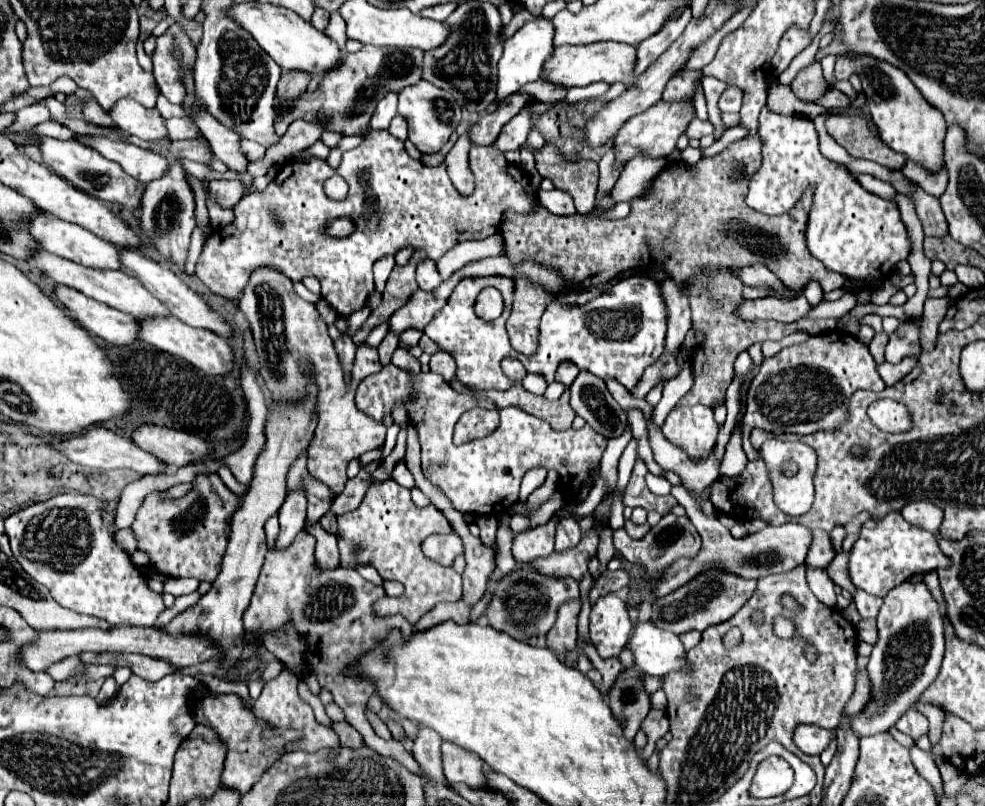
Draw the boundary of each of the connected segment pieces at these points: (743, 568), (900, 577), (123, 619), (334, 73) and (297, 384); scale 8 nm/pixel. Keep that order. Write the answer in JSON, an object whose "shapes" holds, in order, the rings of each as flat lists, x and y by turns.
{"shapes":[[[672,485,670,491,678,503,686,509,690,521,694,523,694,527,698,529,700,537,702,537,702,549,698,553,696,559,692,561,678,561,676,565,672,565,672,569,668,569,668,573,664,573,664,581,660,581,660,589,656,589,656,599,670,593,672,589,684,585,684,581,692,579,696,575,696,571,704,571,704,569,732,569,732,573,740,573,740,577,748,577,748,579,760,579,772,573,784,573,788,569,794,569,796,565,804,563,810,543,812,543,812,531,806,525,800,523,784,523,780,527,764,527,758,533,752,533,744,539,734,539,730,535,730,531,712,517,704,517,700,513,700,507,692,501,692,497,688,495,688,491,682,485]],[[892,513,884,517,884,521,866,521,860,529,860,537,850,551,848,573,852,583,878,597,886,597,886,593,900,583,908,581,914,575,924,575,940,567,950,567,950,559,942,553,936,537,932,533,924,533,916,525,904,521,900,513]],[[68,493,68,495,56,495,56,497,52,497,52,499,44,501,44,503,34,503,34,505,30,505,30,507,26,507,26,509,20,509,18,513,12,513,12,515,6,517,6,521,4,521,4,525,6,525,6,535,10,537,12,553,14,553,16,561,22,565,22,569,24,569,30,577,34,577,36,581,40,581,42,585,46,585,48,591,52,593,54,601,60,603,62,607,72,609,72,611,76,611,76,613,100,617,100,619,108,621,110,625,142,625,142,627,152,627,152,625,156,623,158,615,166,609,166,607,164,607,164,601,162,601,164,595,162,595,162,593,154,593,154,591,148,589,146,579,144,579,144,577,140,575,140,571,134,567,134,563,130,561,130,557,122,551,122,547,114,541,114,531,116,531,116,527,112,527,112,529,106,529,106,527,104,527,104,523,102,523,102,509,104,509,104,507,106,507,104,501,100,501,100,499,92,497,92,495,86,495,86,503,80,503,74,495]],[[364,45,360,51,344,55,344,61,332,69,330,73,326,73,326,77,322,79,320,87,314,93,304,93,298,101,292,103,292,109,282,113,280,119,276,119,274,127,278,135,284,135,290,121,294,119,306,119,306,121,320,121,326,125,328,131,340,131,344,135,362,135,368,129,368,121,376,109,376,101,388,91,394,89,396,93,408,85,414,85,416,81,422,79,422,65,424,65,424,51,422,49,396,49,396,47,372,47,372,45]],[[260,269,250,277,250,283,244,289,238,307,250,321,256,351,260,357,260,375,272,395,272,403,300,403,308,397,308,383,316,383,318,427,308,450,307,467,312,476,334,491,334,495,340,495,348,481,348,463,370,449,382,447,386,437,386,427,358,411,354,403,358,383,382,369,376,349,366,347,364,343,358,347,352,369,352,383,344,385,342,367,334,349,334,341,328,335,326,323,320,319,312,303,300,299,294,293,292,281,282,273,276,273,274,269]]]}

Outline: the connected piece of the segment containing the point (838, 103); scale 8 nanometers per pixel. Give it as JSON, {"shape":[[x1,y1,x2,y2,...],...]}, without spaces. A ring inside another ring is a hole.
{"shape":[[830,89,830,91,826,93,826,97,820,99,818,103,824,105,824,107,828,107,828,109,830,109,830,107,850,107,850,105,852,105,850,97,844,95,844,93,838,91,838,89]]}

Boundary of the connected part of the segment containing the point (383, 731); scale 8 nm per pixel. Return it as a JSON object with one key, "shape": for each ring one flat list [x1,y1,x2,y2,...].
{"shape":[[366,711,368,713,368,721,372,723,372,727,374,727,374,731,376,731,376,735,380,735,382,739,386,739,386,741,390,741,392,739,392,733,390,733,390,729,386,727,386,723,384,721,380,721,380,717,378,715,372,715,370,711]]}

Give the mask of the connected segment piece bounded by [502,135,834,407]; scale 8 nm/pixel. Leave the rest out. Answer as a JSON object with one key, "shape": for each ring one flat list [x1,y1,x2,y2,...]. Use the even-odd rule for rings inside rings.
{"shape":[[758,135,734,141,730,147,726,147,718,155,702,157,696,165,688,165,684,161,670,163,668,167,664,167,656,175,648,193,644,193,642,197,634,197,630,201,630,215,624,217,624,219,616,219,616,221,588,219,583,215,589,214,594,209,594,195,596,195,596,187,598,187,598,163,584,161,584,159,568,161,554,143,548,143,542,149,534,149,530,145,524,145,524,149,528,149,534,155,536,169,542,177,552,179,558,189,566,189,574,197,577,213,572,217,558,217,558,215,552,215,550,211,546,211,540,203,538,203,538,209,530,215,508,213,508,217,504,217,502,235,508,243,508,257,510,257,512,263,518,263,522,259,534,259,542,265,558,269,576,287,578,285,580,287,600,285,600,283,606,283,606,281,614,279,616,275,628,271,628,269,648,269,648,267,666,271,668,277,678,281,678,283,690,281,686,285,688,289,684,289,684,293,686,293,686,297,690,301,690,309,692,309,692,329,702,331,704,339,698,347,692,349,694,385,680,399,676,407,693,406,698,405,698,403,708,405,708,407,716,407,720,401,724,401,726,389,734,379,734,367,732,365,734,365,738,353,746,351,752,343,762,343,762,341,768,341,768,339,778,341,778,339,782,339,782,337,786,337,786,335,790,335,792,331,798,331,798,329,804,329,810,335,820,335,820,333,834,329,834,323,824,321,824,319,802,317,794,323,782,325,774,319,760,319,760,323,756,323,756,321,740,319,740,315,738,315,738,307,744,301,740,297,744,283,734,273,736,269,744,269,752,263,764,263,788,287,806,287,806,283,812,277,818,279,818,273,824,269,824,263,820,263,808,251,808,245,806,245,806,225,808,225,812,189,806,189,804,197,800,199,800,203,792,211,778,215,778,217,758,213,758,211,750,209,744,201,746,195,748,195,750,179,752,179,754,171,758,169,758,165,762,165,762,151,760,151,762,141,760,141]]}

